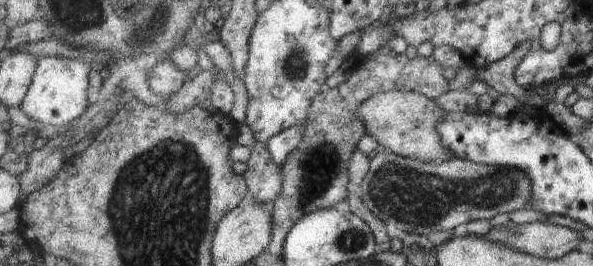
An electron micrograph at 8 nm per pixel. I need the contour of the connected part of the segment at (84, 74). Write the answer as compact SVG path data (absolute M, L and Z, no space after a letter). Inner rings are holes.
M64 57L41 59L37 73L25 98L22 110L32 120L49 125L69 125L90 109L91 64Z

